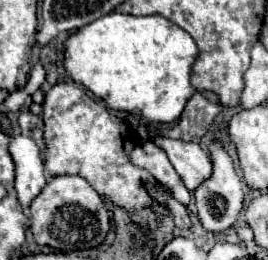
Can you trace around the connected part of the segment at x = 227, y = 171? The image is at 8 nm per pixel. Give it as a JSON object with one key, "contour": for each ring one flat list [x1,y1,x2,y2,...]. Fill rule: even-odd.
{"contour":[[213,140,209,144,209,158,211,158,211,164,213,164,213,174,195,188,193,196,195,196,195,202,197,202,197,214,199,214,203,228,211,230,211,232,223,232,223,230,227,230,235,224,235,220,237,220,237,216,243,208,241,178,235,172,233,158,227,154,227,150,217,140]]}

